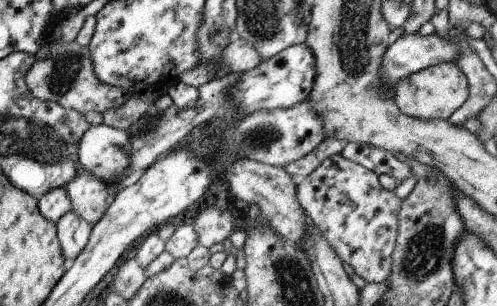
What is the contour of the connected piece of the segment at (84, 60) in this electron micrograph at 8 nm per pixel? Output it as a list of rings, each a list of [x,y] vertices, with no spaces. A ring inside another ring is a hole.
[[[51,42],[51,50],[46,59],[35,61],[26,71],[24,80],[30,94],[37,99],[58,103],[65,109],[74,109],[85,114],[87,111],[103,113],[118,108],[130,95],[115,86],[101,83],[94,74],[88,47],[77,42]]]

